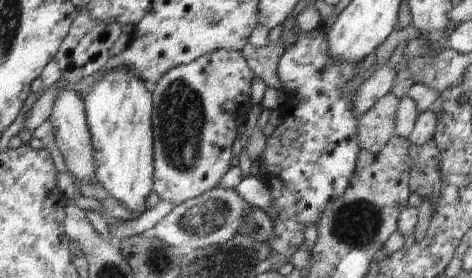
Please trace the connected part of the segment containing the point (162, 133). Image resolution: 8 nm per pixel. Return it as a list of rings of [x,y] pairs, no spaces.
[[[219,50],[202,55],[191,63],[170,69],[151,87],[154,139],[153,191],[161,200],[178,206],[218,187],[225,173],[232,167],[231,159],[238,148],[241,127],[245,123],[245,115],[252,106],[249,88],[254,76],[240,50]]]

